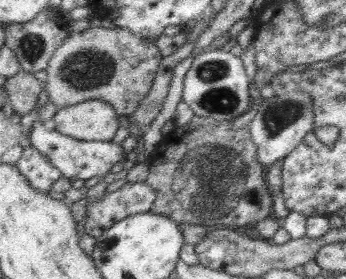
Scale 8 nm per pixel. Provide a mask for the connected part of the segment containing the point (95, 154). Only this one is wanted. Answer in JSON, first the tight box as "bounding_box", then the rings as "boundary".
{"bounding_box":[28,122,126,179],"boundary":[[[34,122],[32,129],[28,132],[31,145],[42,152],[46,158],[50,158],[52,165],[56,166],[62,176],[73,179],[102,179],[116,163],[126,160],[126,154],[122,144],[110,141],[82,141],[70,136],[62,135],[59,131],[48,130],[42,122]]]}

